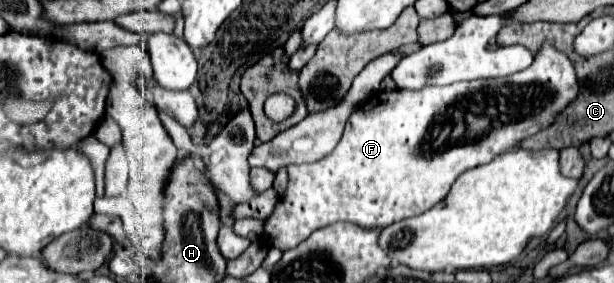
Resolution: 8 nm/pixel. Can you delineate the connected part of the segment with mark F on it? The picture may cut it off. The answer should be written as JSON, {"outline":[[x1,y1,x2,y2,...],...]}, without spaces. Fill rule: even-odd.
{"outline":[[545,44,545,46,537,52,533,64,531,64,527,70,521,70,521,72,517,72,517,74,513,74,513,76,507,76,507,78,489,78,489,80,455,82,455,84,449,84,449,86,425,86,425,88,421,88,421,90,417,90,417,92,413,92,413,90,391,90,391,92,379,90,377,94,369,96,369,98,349,116,347,126,345,126,345,132,343,132,339,144,335,146,335,150,333,150,331,154,327,154,325,158,321,158,321,160,317,160,317,162,313,162,313,164,293,164,293,166,287,166,287,174,289,174,287,190,285,190,283,198,275,204,275,208,273,208,273,212,269,214,269,218,265,220,263,234,265,234,265,238,267,238,267,242,269,242,271,246,275,246,275,248,279,248,279,250,285,252,285,250,291,250,291,248,299,246,305,238,309,238,311,232,315,232,315,230,319,230,319,228,323,228,323,226,329,226,329,224,333,224,333,222,353,222,353,224,357,224,357,226,361,226,361,228,385,228,385,226,389,226,389,224,393,224,393,222,399,222,399,220,405,220,405,218,411,218,411,216,419,216,419,214,427,212,429,208,433,208,437,202,441,202,441,200,447,196,451,184,455,182,455,178,457,178,459,174,463,174,465,170,475,168,475,166,479,166,479,164,491,162,495,156,499,156,499,154,503,154,503,152,507,152,507,150,517,148,517,144,519,144,523,138,533,136,537,130,547,128,547,126,553,122,553,118,557,118,557,114,559,114,569,102,575,100,577,90,579,90,579,86,577,86,577,78,575,78,575,68,573,68,573,64,569,62,569,58,567,58,563,52,559,52,559,50,553,48,551,44]]}

